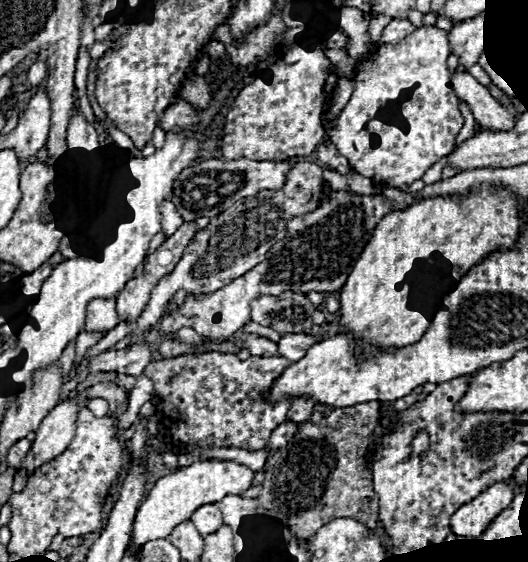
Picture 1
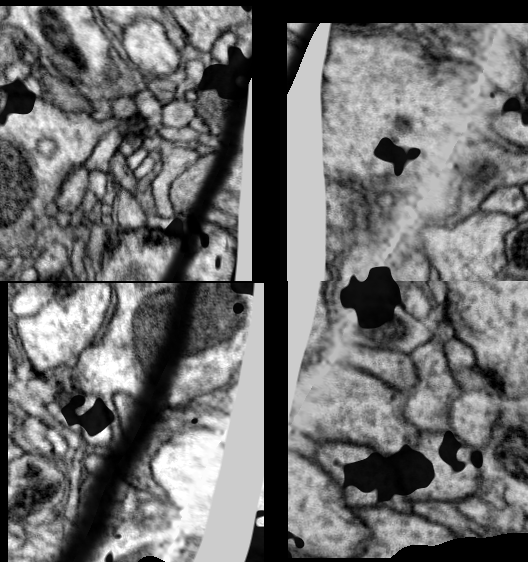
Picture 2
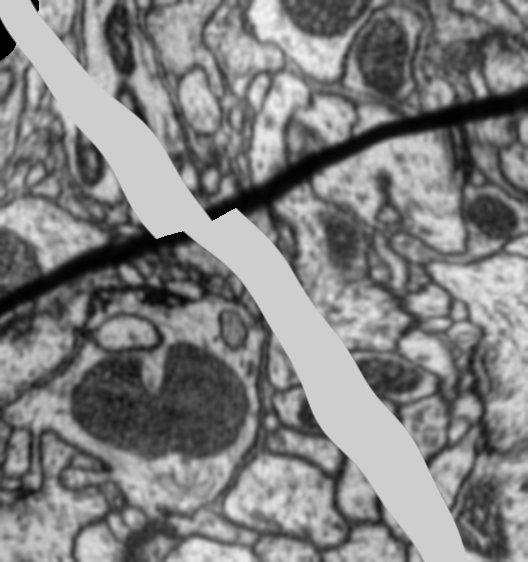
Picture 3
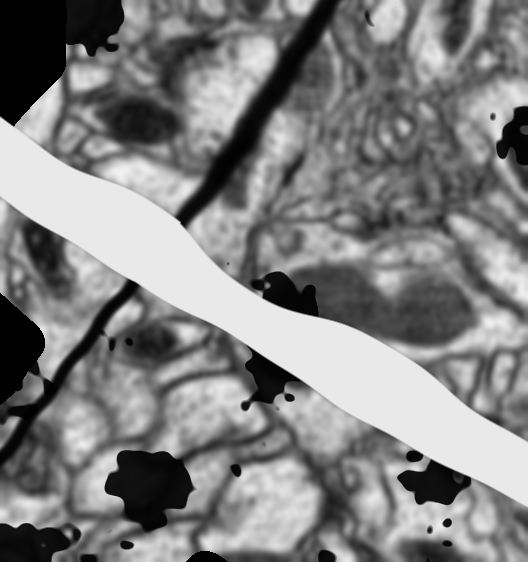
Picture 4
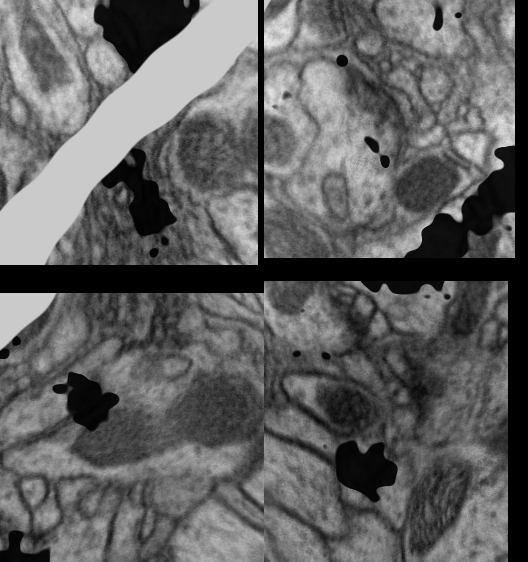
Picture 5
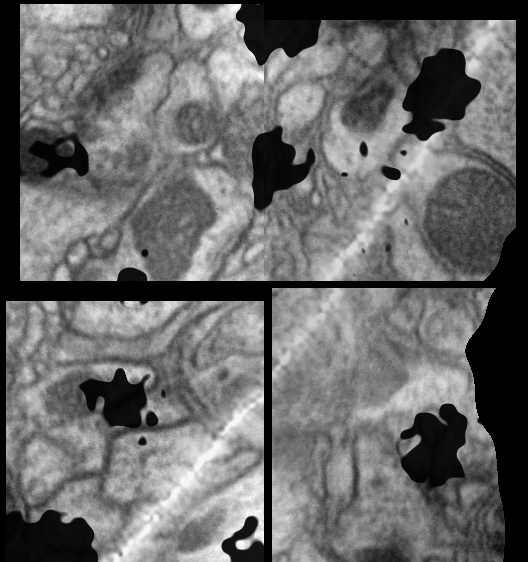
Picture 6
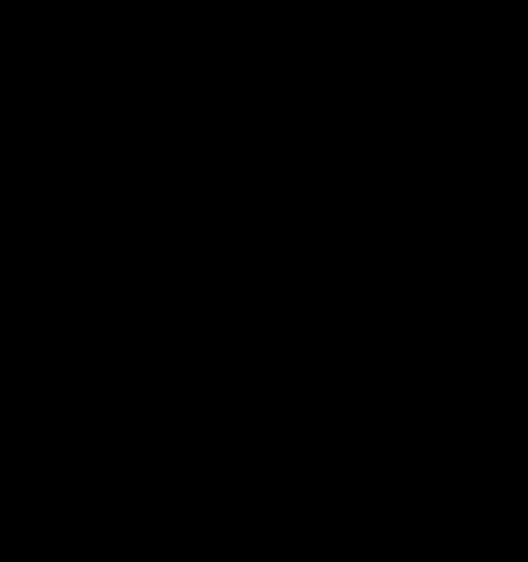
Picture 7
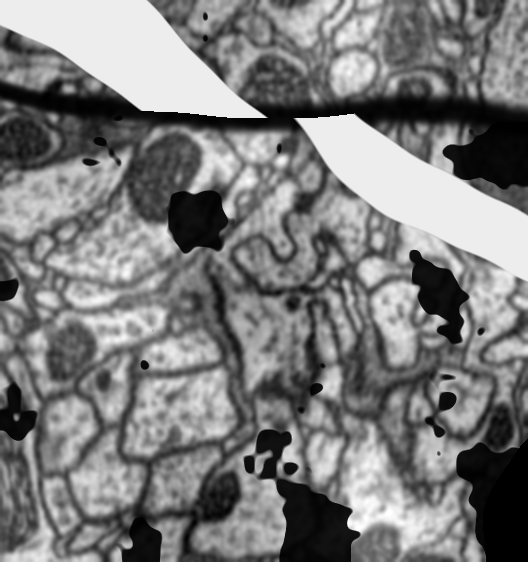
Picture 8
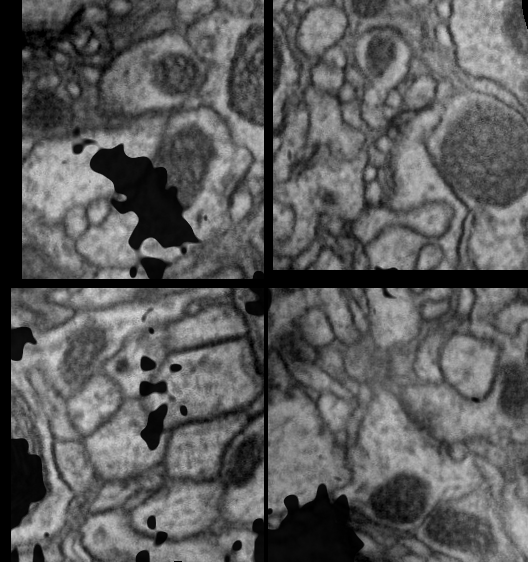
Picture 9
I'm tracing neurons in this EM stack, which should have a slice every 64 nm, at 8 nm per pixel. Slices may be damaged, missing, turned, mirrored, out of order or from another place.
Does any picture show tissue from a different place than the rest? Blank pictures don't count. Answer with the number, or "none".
1

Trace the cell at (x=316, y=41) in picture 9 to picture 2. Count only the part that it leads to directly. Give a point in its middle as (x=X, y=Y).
(x=149, y=48)

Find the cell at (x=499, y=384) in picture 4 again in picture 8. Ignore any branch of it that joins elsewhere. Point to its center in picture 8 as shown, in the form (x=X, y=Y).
(x=419, y=411)

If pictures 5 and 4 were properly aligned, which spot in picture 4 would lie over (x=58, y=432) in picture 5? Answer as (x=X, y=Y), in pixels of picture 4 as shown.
(x=493, y=302)

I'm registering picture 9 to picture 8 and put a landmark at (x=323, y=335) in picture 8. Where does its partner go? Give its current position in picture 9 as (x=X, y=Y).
(x=317, y=318)

